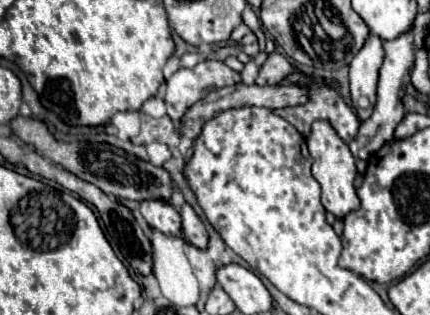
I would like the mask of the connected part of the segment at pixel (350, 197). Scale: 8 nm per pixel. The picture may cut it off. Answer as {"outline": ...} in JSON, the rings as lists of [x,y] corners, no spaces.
{"outline":[[[327,121],[315,123],[315,129],[311,131],[307,145],[309,145],[309,153],[313,157],[313,177],[321,185],[321,203],[323,203],[325,211],[331,211],[339,219],[349,215],[351,211],[357,211],[361,205],[355,185],[353,185],[357,167],[355,167],[355,159],[353,159],[349,147],[337,137],[337,133],[331,129],[331,125],[327,125]]]}

